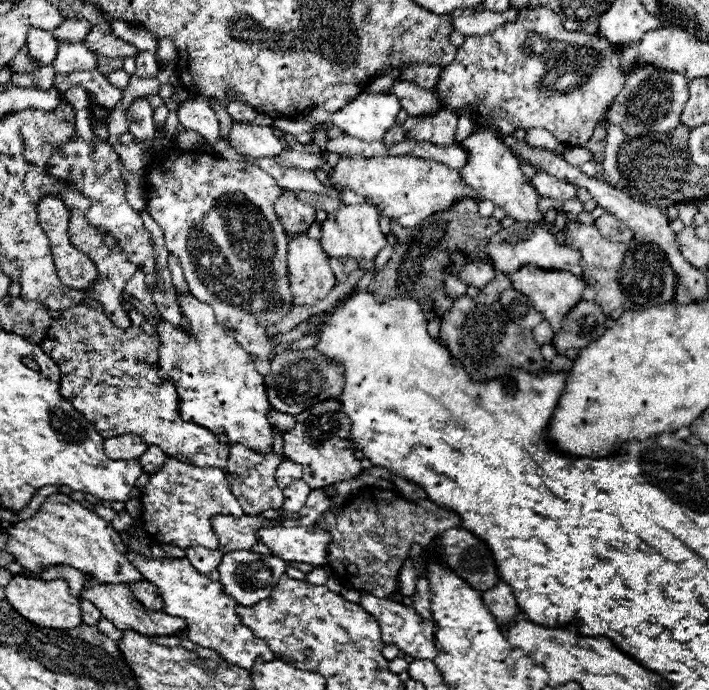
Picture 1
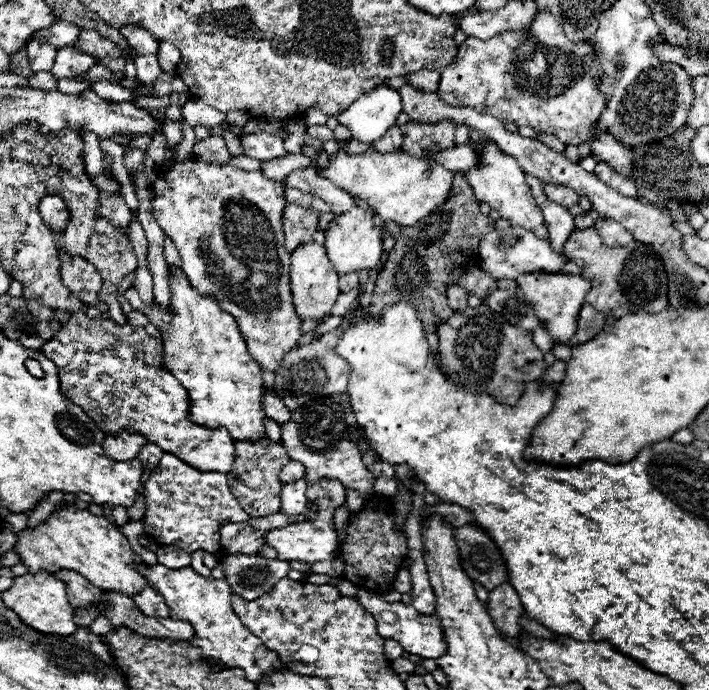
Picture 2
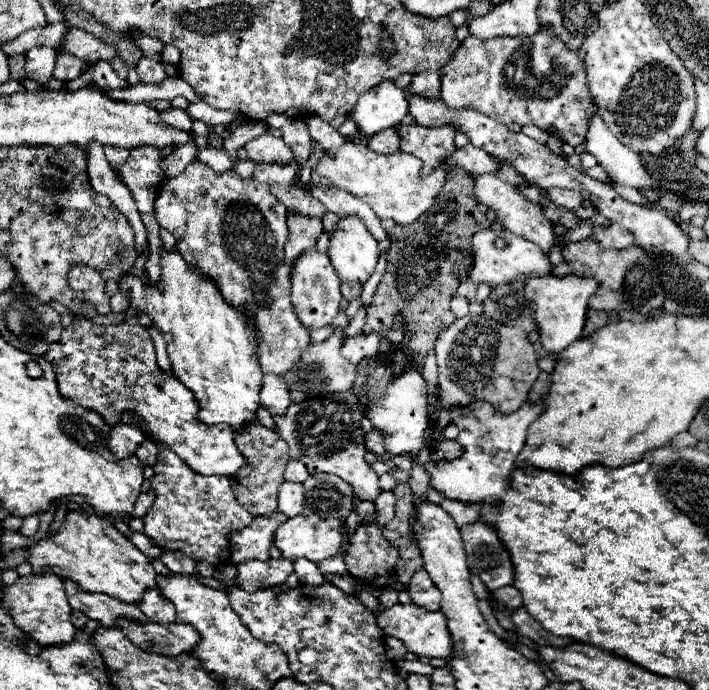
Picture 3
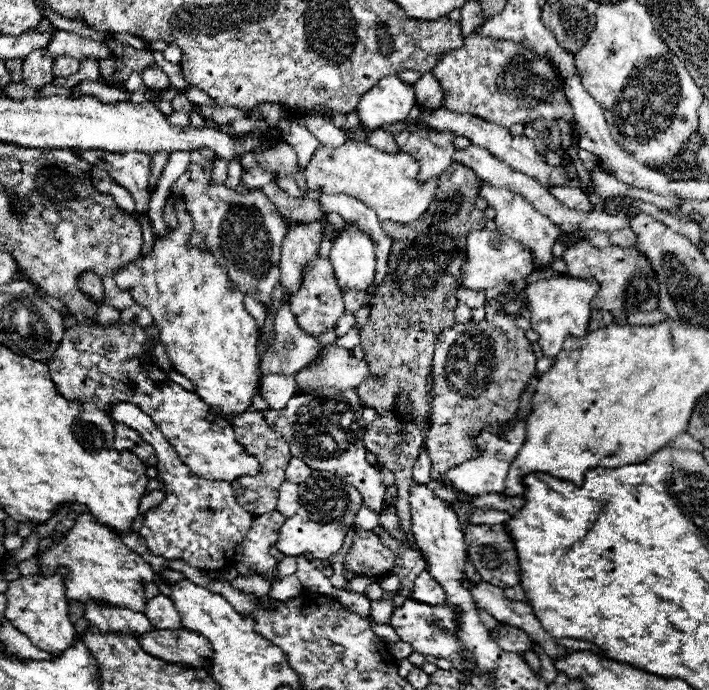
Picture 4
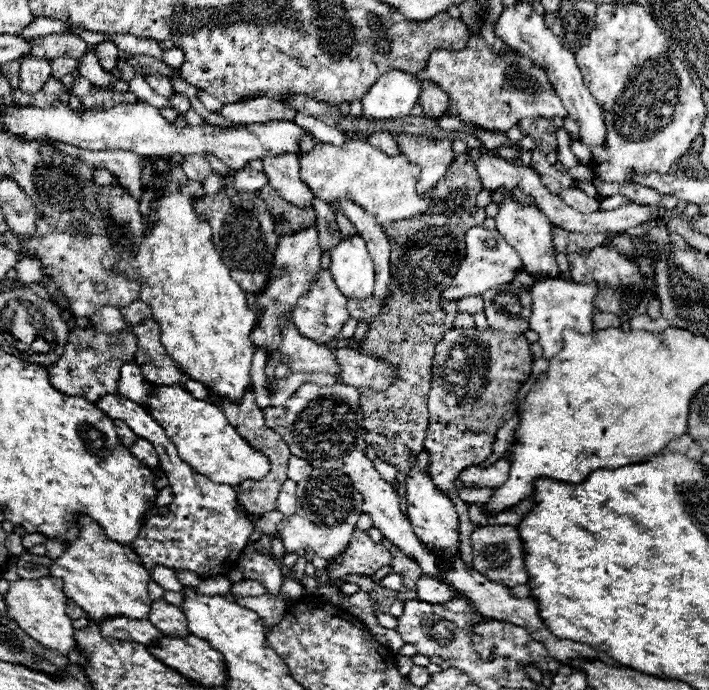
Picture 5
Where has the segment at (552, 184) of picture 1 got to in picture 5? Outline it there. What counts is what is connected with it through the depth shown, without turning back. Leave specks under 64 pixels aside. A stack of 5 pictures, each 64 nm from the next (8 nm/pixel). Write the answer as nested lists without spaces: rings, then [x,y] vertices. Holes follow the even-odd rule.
[[[570,186],[570,188],[564,188],[558,192],[558,196],[572,208],[576,208],[578,212],[584,212],[584,214],[590,214],[590,212],[598,212],[598,200],[590,198],[586,192],[578,190],[576,186]]]

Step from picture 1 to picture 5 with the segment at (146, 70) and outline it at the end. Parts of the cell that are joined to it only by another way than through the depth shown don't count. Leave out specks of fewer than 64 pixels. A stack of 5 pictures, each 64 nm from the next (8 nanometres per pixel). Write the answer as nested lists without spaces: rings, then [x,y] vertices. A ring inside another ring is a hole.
[[[144,76],[144,80],[150,84],[150,88],[156,94],[162,94],[166,98],[174,96],[174,88],[172,88],[172,84],[170,84],[170,80],[166,76]]]

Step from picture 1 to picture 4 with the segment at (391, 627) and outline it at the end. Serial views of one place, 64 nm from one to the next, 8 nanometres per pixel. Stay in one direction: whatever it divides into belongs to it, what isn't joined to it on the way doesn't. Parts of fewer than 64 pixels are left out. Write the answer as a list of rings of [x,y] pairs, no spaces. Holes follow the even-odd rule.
[[[406,600],[400,608],[392,610],[392,616],[388,620],[388,626],[394,628],[398,638],[402,642],[408,642],[414,652],[434,658],[444,658],[454,664],[454,668],[472,668],[472,664],[462,654],[462,644],[456,638],[456,620],[454,610],[450,606],[428,606],[414,600]]]

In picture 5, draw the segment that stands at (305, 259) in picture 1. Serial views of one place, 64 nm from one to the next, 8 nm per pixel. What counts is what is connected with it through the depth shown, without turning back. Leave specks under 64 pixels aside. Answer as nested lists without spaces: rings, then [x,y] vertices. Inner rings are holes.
[[[322,268],[322,270],[318,272],[316,280],[312,282],[312,288],[310,288],[308,296],[302,296],[302,298],[298,300],[294,312],[292,312],[292,320],[294,320],[296,328],[298,328],[298,332],[300,332],[302,336],[306,336],[306,338],[318,342],[318,344],[324,344],[324,342],[328,342],[330,338],[334,338],[334,336],[340,332],[342,324],[344,324],[348,318],[350,318],[350,314],[348,314],[348,310],[346,310],[346,298],[344,298],[342,292],[336,288],[330,270],[324,270],[324,268]]]

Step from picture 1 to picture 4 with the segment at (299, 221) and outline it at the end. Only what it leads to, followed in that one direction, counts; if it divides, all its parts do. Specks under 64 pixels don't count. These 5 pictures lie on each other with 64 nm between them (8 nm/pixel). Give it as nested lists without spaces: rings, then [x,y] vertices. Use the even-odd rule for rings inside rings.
[[[320,220],[312,224],[290,226],[284,238],[282,256],[280,256],[280,282],[286,288],[288,296],[292,296],[292,292],[300,288],[302,266],[318,254],[322,234],[324,230],[322,230]]]

